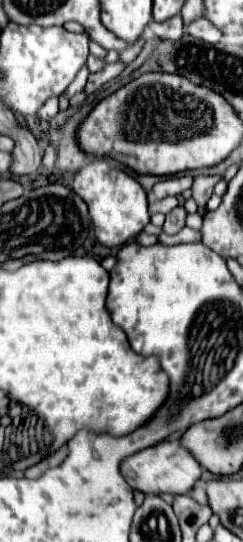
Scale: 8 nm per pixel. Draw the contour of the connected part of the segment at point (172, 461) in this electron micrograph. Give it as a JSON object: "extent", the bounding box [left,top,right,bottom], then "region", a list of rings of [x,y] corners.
{"extent":[121,439,203,495],"region":[[[181,439],[177,441],[163,441],[157,443],[149,449],[143,449],[131,457],[127,457],[121,463],[121,473],[131,485],[131,489],[143,491],[147,495],[159,495],[159,493],[171,493],[171,495],[185,495],[189,489],[193,489],[195,481],[201,477],[203,469],[201,463],[189,453],[183,445]]]}

